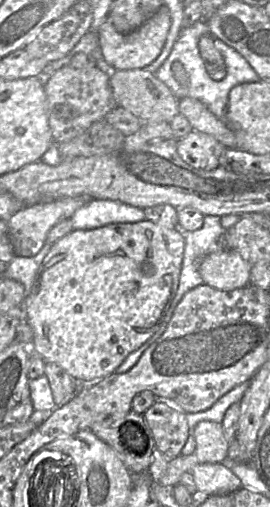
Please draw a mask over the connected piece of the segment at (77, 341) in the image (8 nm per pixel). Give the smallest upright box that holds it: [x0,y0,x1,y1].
[25,219,184,385]

